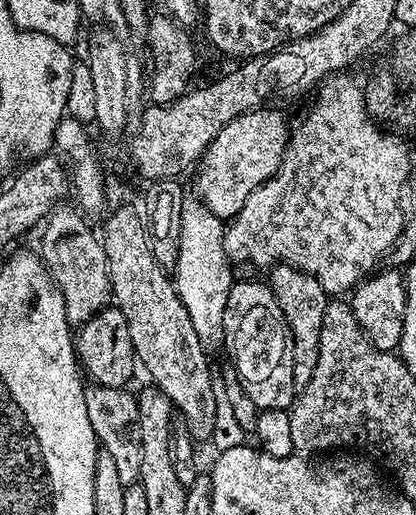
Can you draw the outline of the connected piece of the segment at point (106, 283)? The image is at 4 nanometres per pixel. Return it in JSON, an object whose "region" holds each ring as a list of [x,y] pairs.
{"region":[[[64,205],[53,206],[44,218],[39,231],[38,253],[62,292],[69,326],[79,328],[109,305],[112,285],[108,275],[108,257],[104,254],[101,239],[88,227],[89,219],[75,205]]]}

